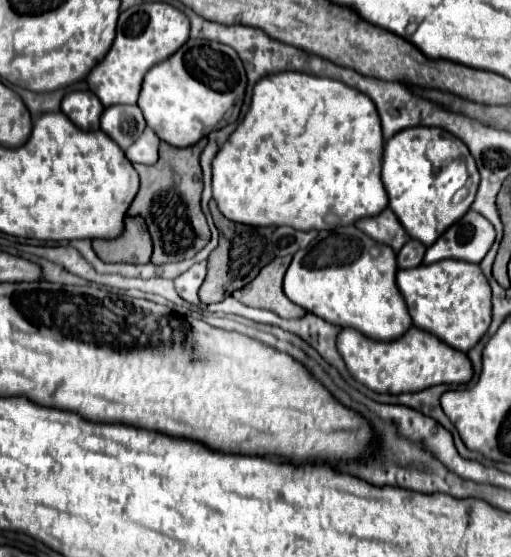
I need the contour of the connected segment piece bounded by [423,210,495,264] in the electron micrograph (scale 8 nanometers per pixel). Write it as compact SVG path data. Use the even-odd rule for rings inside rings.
M469 210L431 248L427 248L423 262L433 264L445 258L455 258L479 264L493 242L495 228L491 226L491 222L475 210Z

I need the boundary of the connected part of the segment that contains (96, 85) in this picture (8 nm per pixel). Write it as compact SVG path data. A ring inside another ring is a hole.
M145 2L121 12L117 24L117 38L111 50L87 76L91 92L99 96L105 108L113 104L137 104L145 72L151 66L175 54L187 42L187 38L189 38L189 18L171 4Z

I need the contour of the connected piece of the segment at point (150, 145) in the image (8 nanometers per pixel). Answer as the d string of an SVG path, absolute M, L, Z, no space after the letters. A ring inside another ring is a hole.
M145 128L145 132L125 150L127 158L131 162L139 164L155 164L157 162L157 148L159 148L159 138L151 128Z

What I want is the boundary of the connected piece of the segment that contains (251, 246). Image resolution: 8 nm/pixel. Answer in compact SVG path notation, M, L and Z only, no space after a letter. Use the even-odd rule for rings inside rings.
M231 222L227 238L221 234L219 246L209 256L209 272L199 290L201 302L203 304L221 302L227 296L231 296L235 290L247 286L259 274L259 270L275 258L273 246L271 246L271 234L273 234L273 228L253 228L253 226Z

